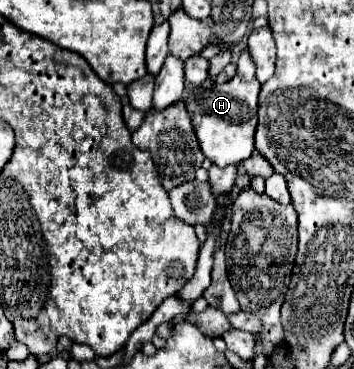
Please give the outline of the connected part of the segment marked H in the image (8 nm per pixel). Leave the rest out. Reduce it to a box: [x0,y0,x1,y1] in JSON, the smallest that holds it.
[184,51,260,167]

